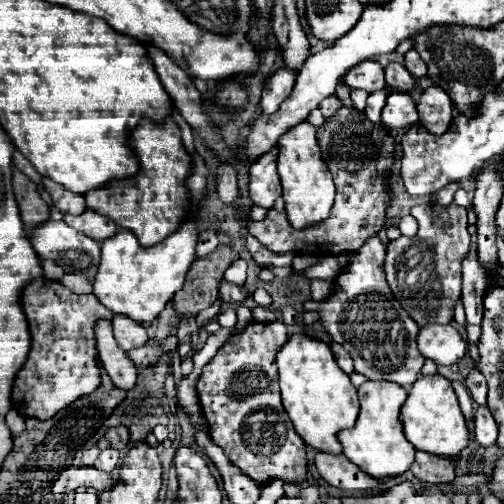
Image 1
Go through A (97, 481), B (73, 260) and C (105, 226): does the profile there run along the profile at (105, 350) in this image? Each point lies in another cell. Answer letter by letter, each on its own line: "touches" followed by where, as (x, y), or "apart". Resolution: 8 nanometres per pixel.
A: apart
B: apart
C: apart

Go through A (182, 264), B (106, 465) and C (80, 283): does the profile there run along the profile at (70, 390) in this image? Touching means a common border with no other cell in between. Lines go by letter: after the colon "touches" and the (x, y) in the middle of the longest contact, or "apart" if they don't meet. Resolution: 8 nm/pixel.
A: touches (102, 304)
B: apart
C: touches (72, 290)

